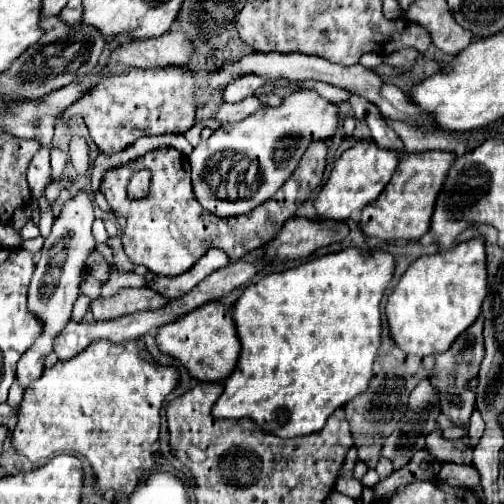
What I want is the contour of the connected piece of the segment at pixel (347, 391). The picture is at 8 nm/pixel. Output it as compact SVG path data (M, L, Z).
M348 247L250 283L234 303L234 321L242 353L234 373L224 381L224 393L216 401L212 415L220 419L250 417L262 431L282 439L320 431L338 407L368 389L382 333L380 301L392 283L394 269L396 261L388 251Z

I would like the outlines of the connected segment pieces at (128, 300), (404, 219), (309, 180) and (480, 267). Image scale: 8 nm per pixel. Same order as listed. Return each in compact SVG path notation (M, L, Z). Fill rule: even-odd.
M144 287L144 289L120 289L116 295L106 297L106 299L96 299L92 301L90 309L94 313L96 321L104 321L104 319L116 319L116 317L124 317L130 313L138 313L138 311L154 311L154 309L162 309L170 303L168 297L160 295L158 291Z
M450 151L404 153L382 195L368 203L362 211L360 227L364 235L384 241L418 241L430 229L436 197L448 177L450 167L454 165L454 159L456 155Z
M312 141L298 167L288 177L288 181L276 191L272 199L268 199L260 211L248 213L242 217L212 217L206 209L200 209L200 203L194 197L190 183L190 167L186 157L174 147L160 147L148 151L144 157L130 161L128 165L108 169L102 177L100 191L104 193L112 213L116 217L124 217L128 225L122 231L122 245L134 265L144 265L158 275L180 275L188 271L200 255L204 255L210 247L224 249L230 261L240 261L248 253L262 249L276 233L282 229L284 221L292 219L298 207L312 195L312 191L322 183L326 167L326 147L322 141ZM142 167L152 171L148 195L142 199L132 199L128 195L128 183L136 171Z
M484 237L458 243L436 255L424 255L406 269L386 303L386 319L392 339L408 355L426 357L442 353L476 321L486 293L488 273Z

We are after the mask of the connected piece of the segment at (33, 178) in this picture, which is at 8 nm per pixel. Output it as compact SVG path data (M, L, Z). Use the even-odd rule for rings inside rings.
M42 147L28 167L28 185L32 197L38 199L48 183L50 183L50 151Z

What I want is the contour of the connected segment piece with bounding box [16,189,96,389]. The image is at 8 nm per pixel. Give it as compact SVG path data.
M80 189L74 197L62 203L60 215L54 219L52 231L44 241L44 247L40 251L40 259L36 263L34 277L30 281L28 291L28 309L38 313L38 317L44 321L44 333L36 339L36 343L20 357L16 381L22 389L28 389L44 371L44 357L52 351L52 339L56 333L64 329L64 325L70 321L72 305L76 301L78 287L84 279L86 259L94 251L96 243L92 237L92 223L94 223L94 197L92 191Z

